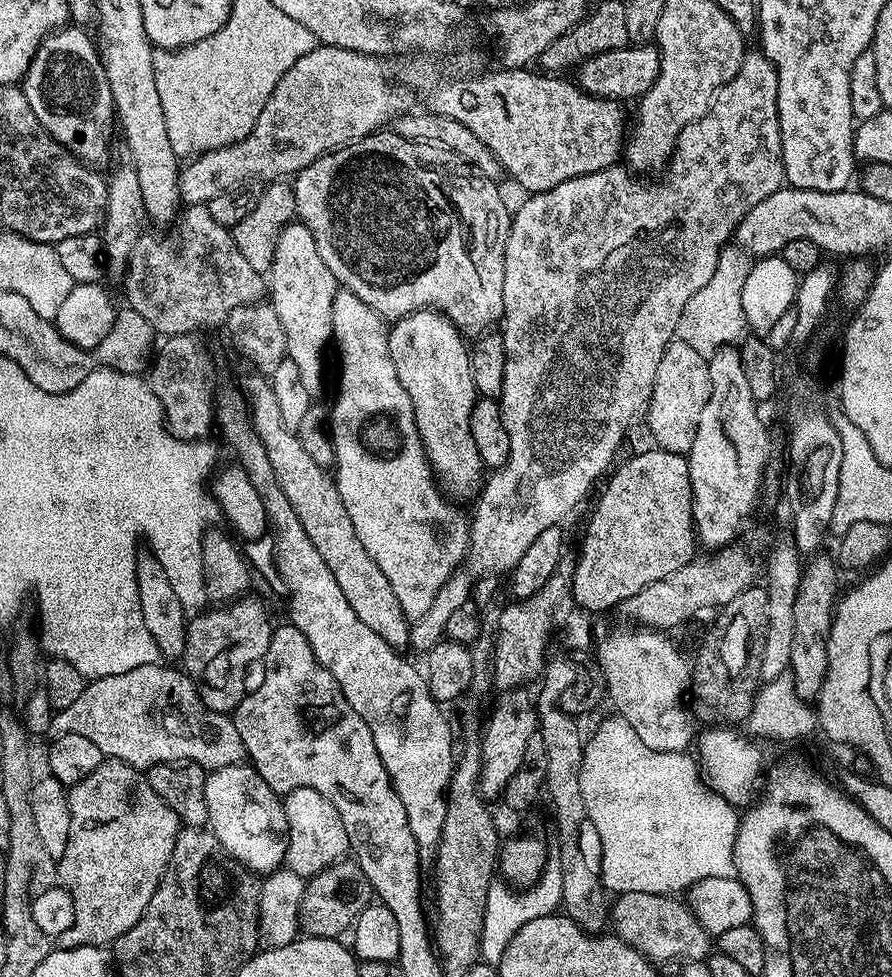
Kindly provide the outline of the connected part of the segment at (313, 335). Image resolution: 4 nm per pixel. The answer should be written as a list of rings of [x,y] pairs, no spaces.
[[[293,222],[278,234],[270,273],[270,303],[286,334],[287,359],[298,366],[302,382],[313,398],[324,392],[324,351],[333,343],[332,311],[338,285],[330,266],[322,262],[314,234],[304,224]]]

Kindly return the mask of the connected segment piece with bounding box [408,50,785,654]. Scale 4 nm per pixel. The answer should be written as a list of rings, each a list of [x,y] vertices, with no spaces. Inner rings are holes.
[[[749,51],[738,66],[734,78],[730,78],[730,82],[726,82],[716,91],[716,97],[712,99],[706,114],[690,122],[682,130],[682,134],[678,134],[676,149],[668,161],[666,175],[668,181],[665,184],[643,184],[640,181],[643,179],[637,178],[627,167],[603,168],[594,174],[570,178],[545,192],[533,192],[517,212],[515,209],[508,226],[508,236],[504,240],[502,335],[505,346],[505,378],[502,379],[499,397],[502,422],[506,426],[506,434],[510,434],[510,458],[499,470],[493,471],[487,477],[478,493],[478,499],[475,501],[476,513],[471,513],[468,526],[468,555],[465,556],[462,567],[454,569],[451,578],[442,582],[442,590],[438,590],[438,594],[434,594],[434,602],[430,602],[430,610],[426,610],[422,618],[411,621],[408,643],[413,649],[416,647],[420,654],[427,654],[441,640],[446,618],[450,618],[451,612],[458,610],[458,606],[462,606],[462,602],[466,602],[473,595],[476,581],[483,580],[486,576],[500,578],[503,577],[503,572],[504,575],[511,573],[512,568],[518,566],[518,558],[522,558],[522,554],[526,554],[527,548],[533,544],[534,538],[538,538],[542,530],[563,525],[563,520],[587,498],[588,491],[597,487],[596,479],[600,475],[603,477],[613,467],[612,459],[615,458],[632,419],[639,412],[641,415],[648,407],[648,399],[652,396],[654,386],[654,373],[658,370],[658,362],[662,362],[664,347],[676,335],[678,318],[685,309],[686,302],[713,277],[719,254],[733,239],[742,218],[750,214],[750,210],[754,210],[754,206],[758,206],[762,198],[770,198],[770,194],[774,194],[785,183],[782,134],[778,122],[778,74],[763,52]]]

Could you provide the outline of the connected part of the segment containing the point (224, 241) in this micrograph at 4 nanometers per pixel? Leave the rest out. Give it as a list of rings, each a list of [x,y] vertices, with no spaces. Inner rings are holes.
[[[189,204],[179,213],[178,219],[175,221],[173,230],[169,236],[155,236],[152,230],[145,231],[143,236],[138,238],[138,242],[134,246],[134,250],[128,259],[128,269],[124,271],[122,283],[124,283],[124,296],[127,305],[134,311],[138,312],[148,321],[157,335],[163,337],[191,335],[199,332],[202,328],[216,328],[225,325],[231,310],[238,306],[250,305],[263,301],[266,296],[266,280],[261,272],[254,270],[254,266],[250,266],[250,262],[246,262],[246,257],[238,251],[238,246],[234,246],[234,238],[231,231],[227,227],[220,225],[211,217],[207,204]]]

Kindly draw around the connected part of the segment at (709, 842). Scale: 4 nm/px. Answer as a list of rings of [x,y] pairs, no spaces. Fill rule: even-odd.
[[[616,714],[602,721],[596,733],[587,737],[580,763],[580,785],[590,822],[594,822],[598,842],[602,844],[600,883],[609,893],[680,894],[686,888],[684,872],[698,872],[696,874],[714,878],[735,877],[734,842],[740,816],[737,809],[705,784],[697,761],[688,755],[687,751],[650,750],[650,746],[643,744],[638,734]]]

